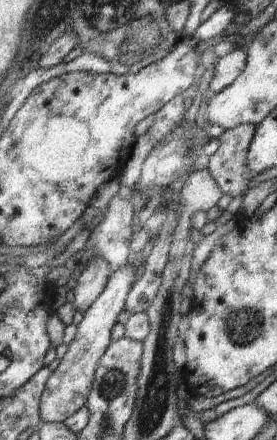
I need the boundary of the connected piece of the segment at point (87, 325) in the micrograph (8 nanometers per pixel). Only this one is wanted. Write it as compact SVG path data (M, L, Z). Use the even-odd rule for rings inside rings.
M130 261L127 266L111 273L109 282L103 294L93 303L93 306L84 314L82 321L77 324L77 333L74 340L68 345L68 351L61 359L60 365L52 373L47 390L43 393L41 402L42 423L64 423L83 406L86 406L89 395L95 382L96 370L99 368L101 358L111 344L111 332L115 324L120 322L120 314L126 310L126 301L137 282L137 266Z

